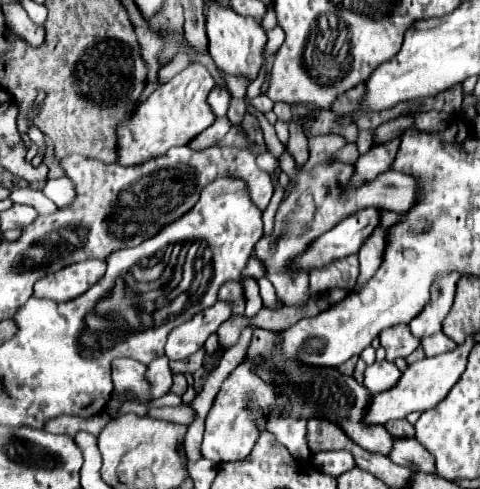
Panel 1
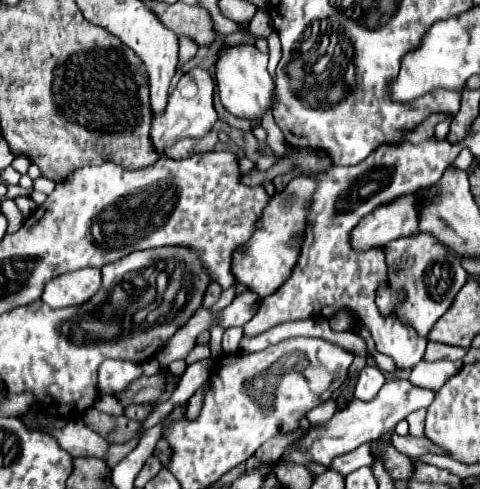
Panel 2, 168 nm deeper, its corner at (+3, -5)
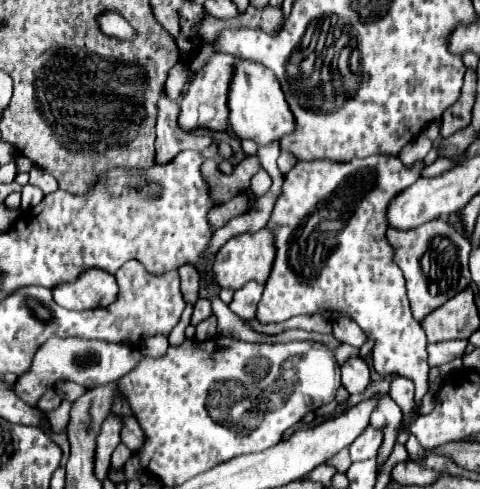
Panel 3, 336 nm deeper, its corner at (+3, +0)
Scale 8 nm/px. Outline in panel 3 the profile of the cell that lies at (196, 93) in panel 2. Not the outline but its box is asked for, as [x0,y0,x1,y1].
[178,53,236,131]

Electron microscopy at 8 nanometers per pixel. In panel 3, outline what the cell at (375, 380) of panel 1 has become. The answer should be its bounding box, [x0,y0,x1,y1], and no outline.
[342,357,372,395]

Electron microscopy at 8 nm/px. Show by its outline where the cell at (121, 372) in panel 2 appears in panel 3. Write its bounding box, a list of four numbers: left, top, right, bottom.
[12,337,142,407]

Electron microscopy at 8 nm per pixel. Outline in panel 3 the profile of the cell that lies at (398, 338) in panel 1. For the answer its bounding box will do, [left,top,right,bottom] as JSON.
[256,155,428,409]

